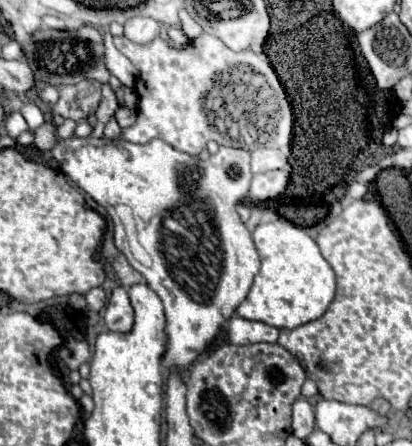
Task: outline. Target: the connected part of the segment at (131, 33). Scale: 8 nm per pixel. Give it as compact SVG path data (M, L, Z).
M132 17L124 23L124 35L134 43L144 45L160 35L160 25L150 17Z

